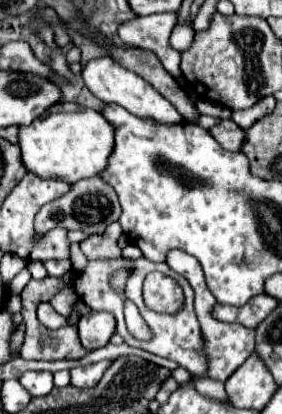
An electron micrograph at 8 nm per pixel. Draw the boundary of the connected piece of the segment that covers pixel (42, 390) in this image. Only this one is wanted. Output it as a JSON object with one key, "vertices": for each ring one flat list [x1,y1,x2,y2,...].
{"vertices":[[24,372,18,382,26,388,30,396,46,396,54,388,50,372]]}

